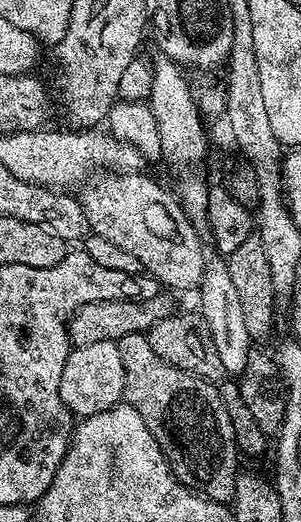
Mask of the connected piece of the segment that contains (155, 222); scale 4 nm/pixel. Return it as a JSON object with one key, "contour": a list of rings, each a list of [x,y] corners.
{"contour":[[[96,172],[91,175],[92,178],[88,183],[85,181],[83,185],[79,187],[78,197],[80,204],[86,214],[86,220],[88,221],[89,231],[98,236],[104,237],[106,240],[110,240],[110,244],[118,244],[118,248],[122,248],[125,252],[130,252],[135,258],[138,259],[141,271],[147,272],[152,277],[159,280],[161,287],[167,288],[168,286],[172,290],[192,290],[195,291],[200,285],[202,276],[204,275],[204,263],[206,261],[206,253],[204,254],[204,246],[200,243],[200,232],[197,227],[193,226],[192,222],[186,216],[186,212],[180,206],[180,199],[176,197],[175,193],[171,189],[168,190],[160,182],[155,182],[150,175],[144,174],[145,172]]]}

